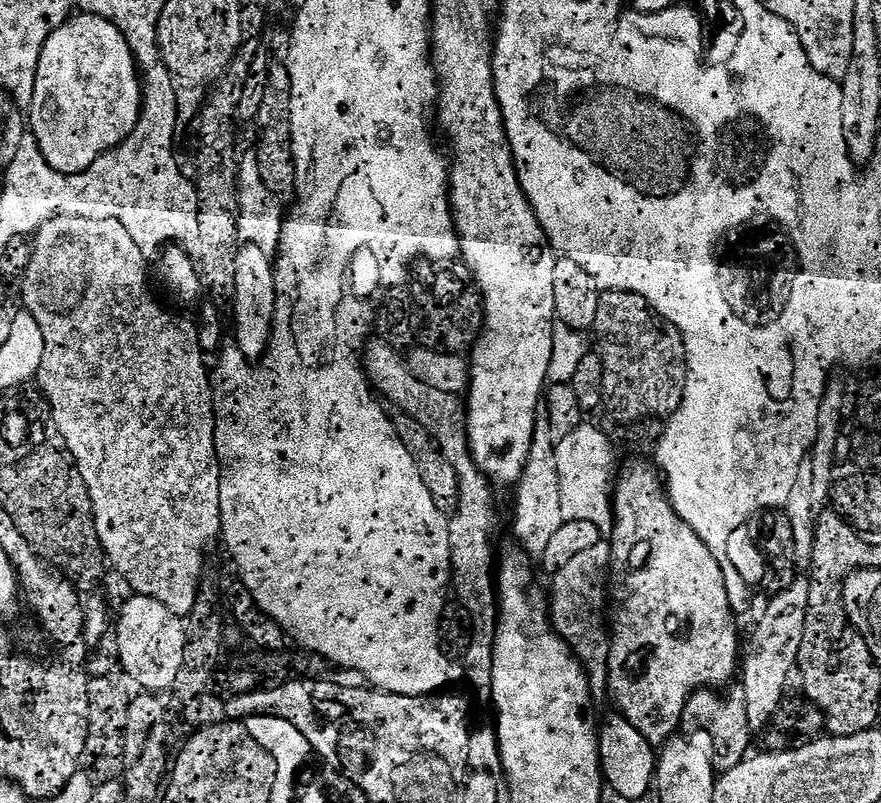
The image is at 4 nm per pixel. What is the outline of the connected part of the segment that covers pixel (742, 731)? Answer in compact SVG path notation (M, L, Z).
M742 682L735 683L730 689L730 694L722 698L713 689L700 689L687 700L683 713L680 715L681 733L685 736L694 734L700 728L711 734L714 741L713 768L717 773L729 772L746 758L747 752L754 739L754 733L747 717L746 688Z

